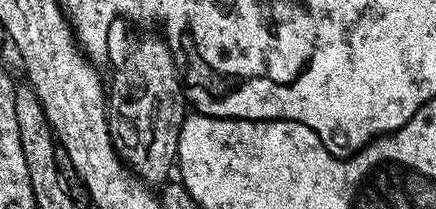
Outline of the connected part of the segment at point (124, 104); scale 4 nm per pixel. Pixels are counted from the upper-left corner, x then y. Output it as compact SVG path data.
M117 27L114 32L114 55L111 57L111 67L116 67L116 73L112 76L112 84L110 80L110 108L114 115L111 117L111 127L114 129L115 145L119 151L121 159L125 165L130 166L131 170L140 177L141 180L147 182L152 186L160 186L169 179L168 171L173 171L174 165L177 163L178 157L176 151L180 145L180 127L184 125L184 117L186 115L186 96L184 85L180 79L180 74L176 70L176 64L172 60L172 52L169 50L168 45L164 43L163 39L152 36L135 36L132 32L127 32L126 29Z

